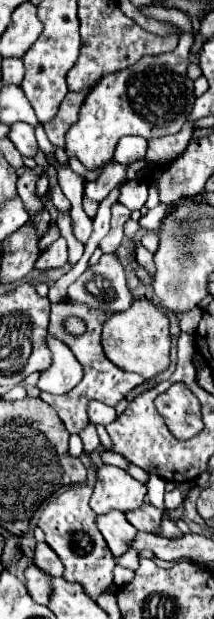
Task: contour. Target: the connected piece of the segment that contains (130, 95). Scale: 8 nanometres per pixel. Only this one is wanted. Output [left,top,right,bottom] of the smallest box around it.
[67,33,195,169]

